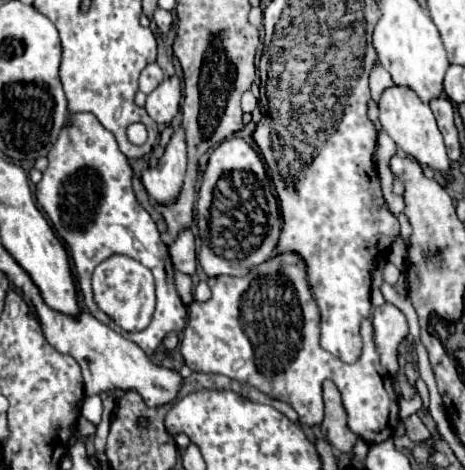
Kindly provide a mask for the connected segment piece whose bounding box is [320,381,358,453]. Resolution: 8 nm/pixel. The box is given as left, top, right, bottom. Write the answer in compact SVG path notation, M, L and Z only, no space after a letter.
M324 381L324 407L326 407L326 413L324 413L324 421L320 425L324 439L342 453L352 451L352 445L356 443L358 437L352 435L352 431L348 431L348 427L346 427L342 399L332 381Z

